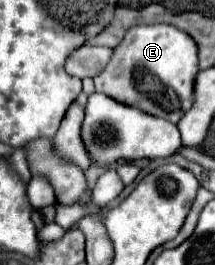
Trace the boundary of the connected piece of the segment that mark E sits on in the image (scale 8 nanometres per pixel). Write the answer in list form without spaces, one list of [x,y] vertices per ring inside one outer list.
[[[139,25],[131,27],[121,45],[113,49],[113,59],[109,61],[105,71],[95,77],[95,89],[113,97],[119,103],[137,107],[143,113],[177,123],[189,111],[189,107],[193,107],[193,83],[199,71],[197,65],[197,43],[193,43],[193,39],[185,31],[173,25]]]

